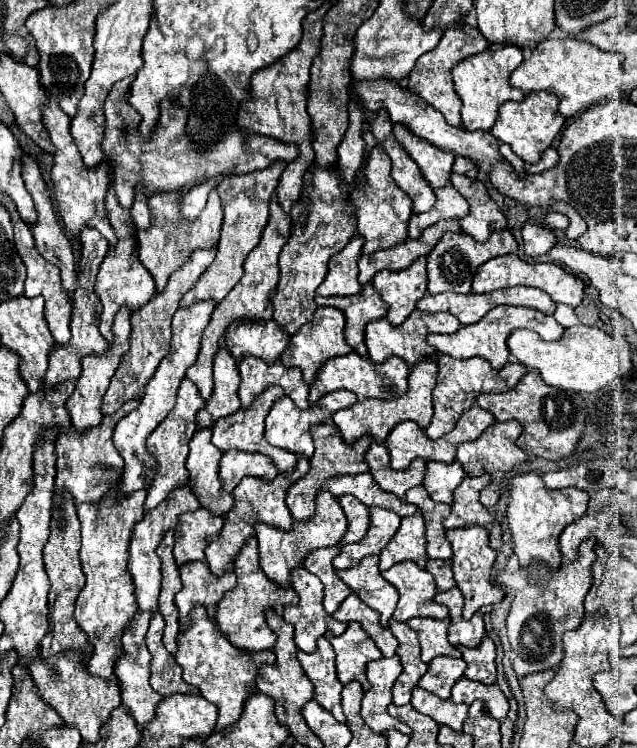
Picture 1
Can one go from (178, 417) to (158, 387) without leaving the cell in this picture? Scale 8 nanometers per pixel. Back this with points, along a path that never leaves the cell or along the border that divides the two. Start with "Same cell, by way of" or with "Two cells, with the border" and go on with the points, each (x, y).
Two cells, with the border (157, 468), (155, 457), (149, 454), (146, 441), (150, 433), (158, 425), (161, 425), (168, 416), (168, 413), (174, 409), (180, 383), (185, 378)

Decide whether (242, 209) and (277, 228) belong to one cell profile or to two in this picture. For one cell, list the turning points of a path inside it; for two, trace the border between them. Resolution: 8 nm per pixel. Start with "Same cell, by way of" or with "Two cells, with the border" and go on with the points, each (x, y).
Two cells, with the border (229, 293), (238, 284), (242, 275), (244, 275), (244, 261), (248, 253), (258, 245), (262, 238), (264, 229), (268, 224), (270, 199), (275, 194)

